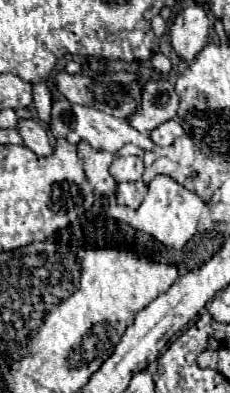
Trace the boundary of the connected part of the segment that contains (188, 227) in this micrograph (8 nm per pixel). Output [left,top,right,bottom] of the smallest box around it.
[107,175,205,249]

